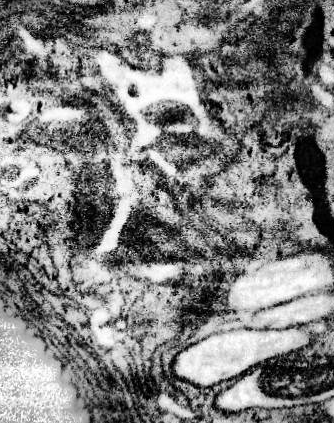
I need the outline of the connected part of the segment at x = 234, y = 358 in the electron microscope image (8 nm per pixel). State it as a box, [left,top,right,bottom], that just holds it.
[172,326,318,388]

